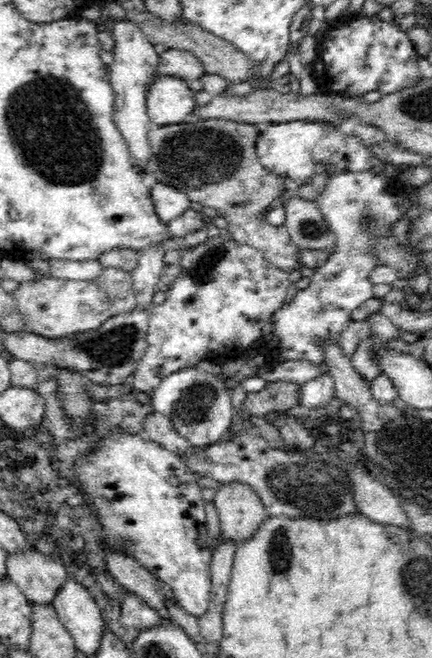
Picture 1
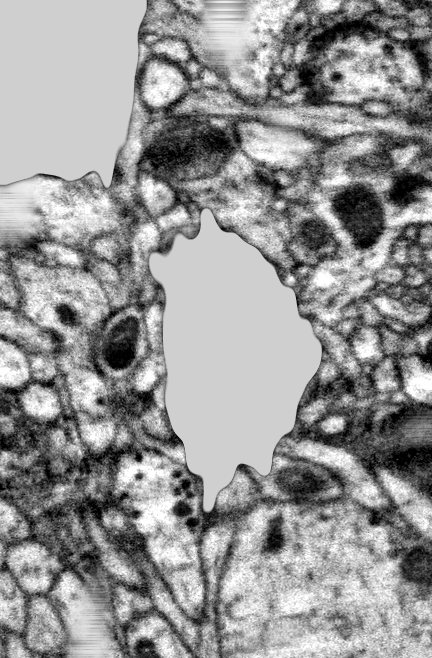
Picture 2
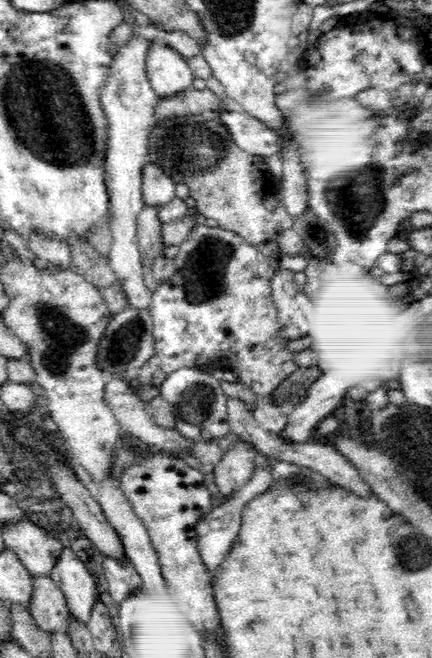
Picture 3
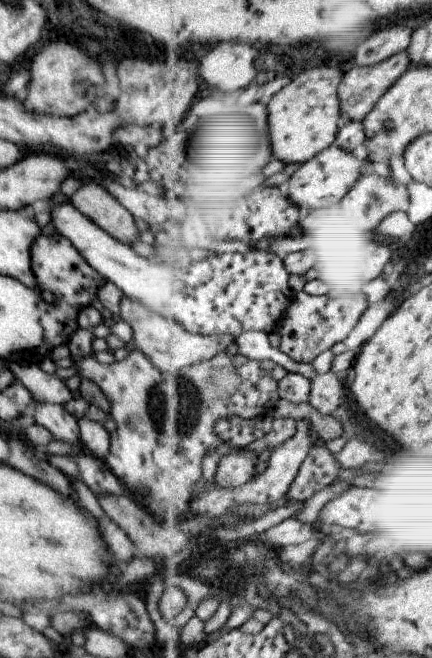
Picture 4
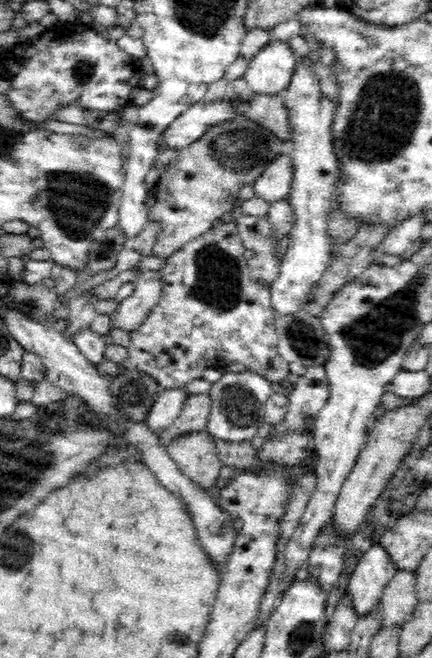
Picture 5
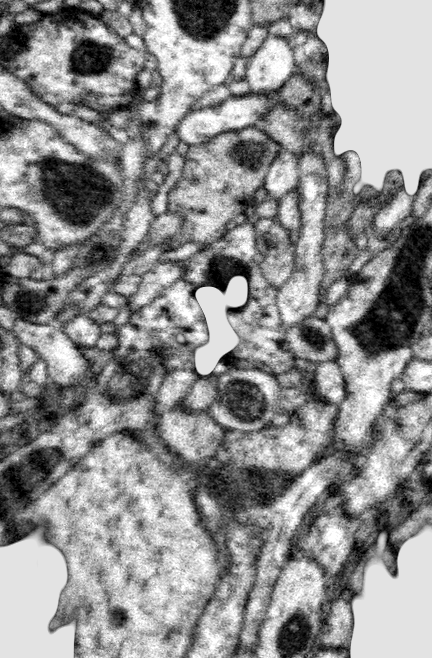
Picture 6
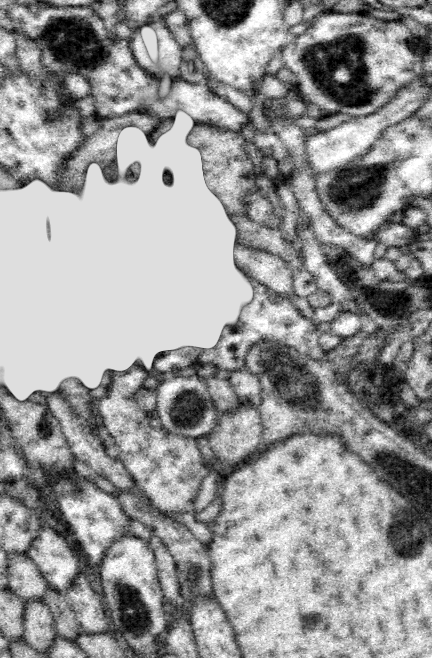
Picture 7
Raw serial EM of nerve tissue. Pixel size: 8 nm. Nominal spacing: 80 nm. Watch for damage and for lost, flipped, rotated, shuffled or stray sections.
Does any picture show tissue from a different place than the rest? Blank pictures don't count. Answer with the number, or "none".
4

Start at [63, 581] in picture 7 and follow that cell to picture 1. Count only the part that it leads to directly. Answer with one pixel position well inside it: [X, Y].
[75, 605]

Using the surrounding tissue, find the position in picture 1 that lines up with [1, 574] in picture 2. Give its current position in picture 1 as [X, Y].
[0, 573]

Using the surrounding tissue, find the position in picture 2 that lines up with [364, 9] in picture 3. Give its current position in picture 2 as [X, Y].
[361, 17]

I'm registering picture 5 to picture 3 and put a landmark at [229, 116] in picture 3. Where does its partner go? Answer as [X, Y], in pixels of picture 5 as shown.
[202, 115]

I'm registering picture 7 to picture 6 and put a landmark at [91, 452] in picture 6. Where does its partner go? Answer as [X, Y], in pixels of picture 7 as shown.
[336, 457]

